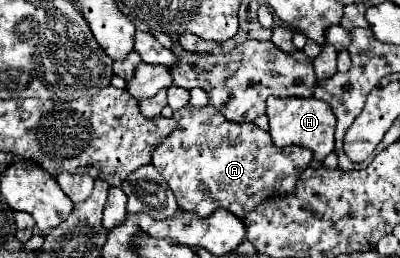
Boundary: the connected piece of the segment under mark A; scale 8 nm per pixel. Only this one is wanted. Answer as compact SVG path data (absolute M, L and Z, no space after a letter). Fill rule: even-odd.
M187 105L185 109L175 111L173 119L177 121L177 129L155 149L151 163L169 183L171 191L177 197L177 205L181 209L201 213L201 217L205 217L205 213L213 213L213 209L217 207L229 209L233 215L243 217L255 205L265 201L265 197L269 197L271 193L291 193L301 173L309 167L313 159L313 153L305 147L295 145L285 149L275 147L271 135L259 129L255 123L225 121L225 117L221 117L221 113L217 113L217 109L213 109L211 105L207 107Z

